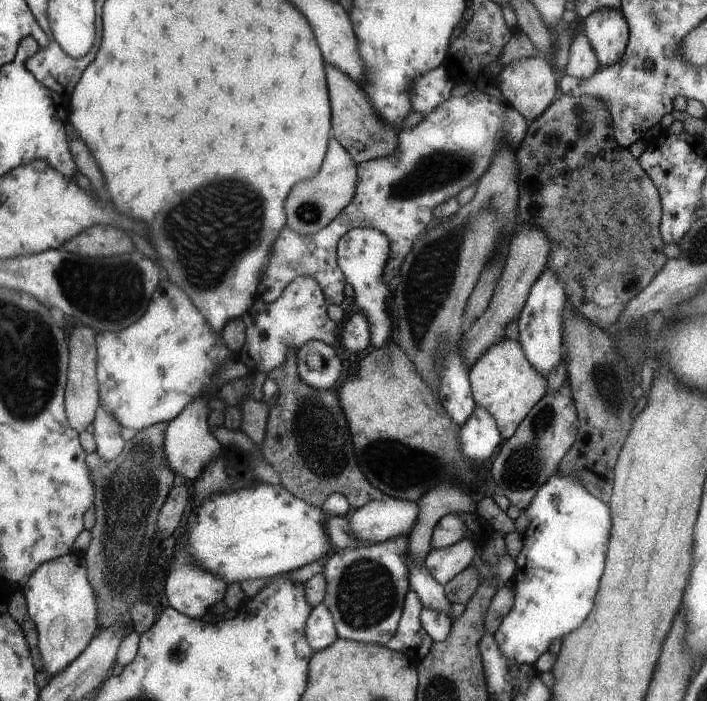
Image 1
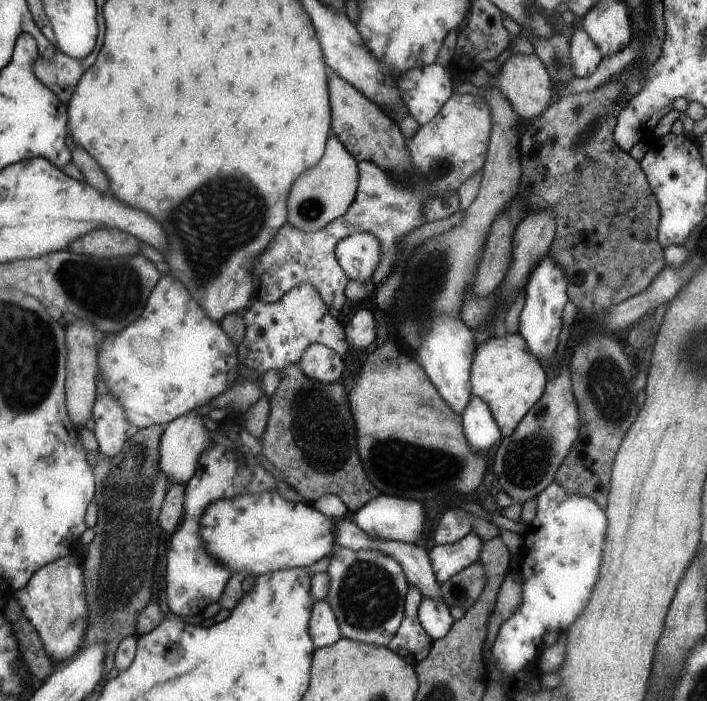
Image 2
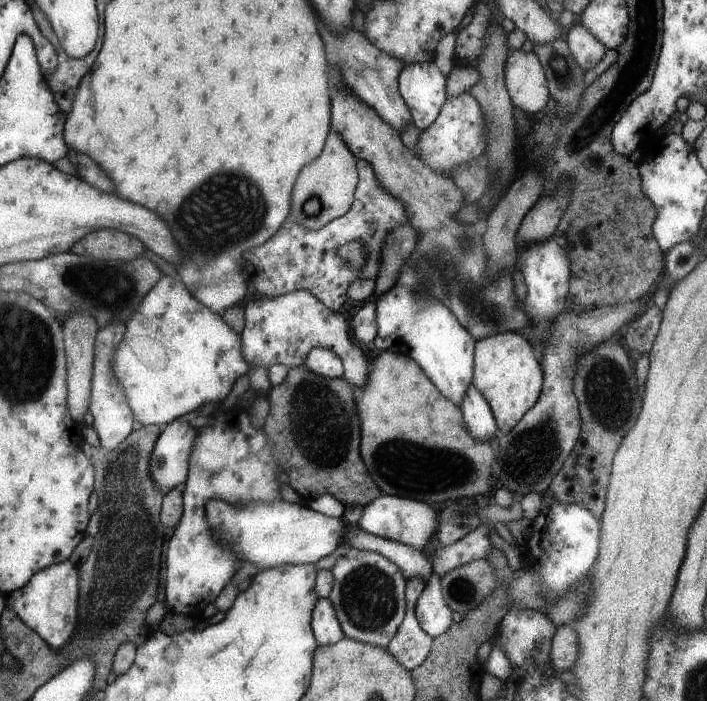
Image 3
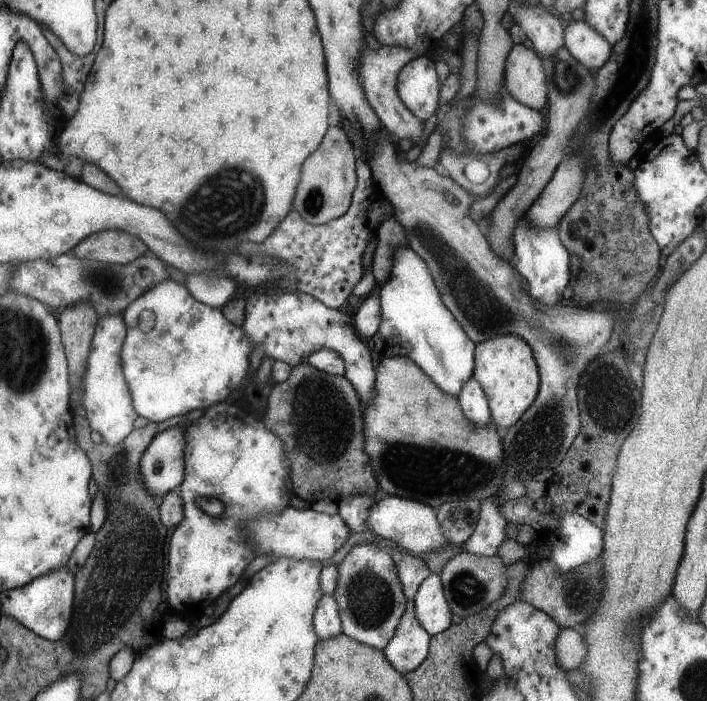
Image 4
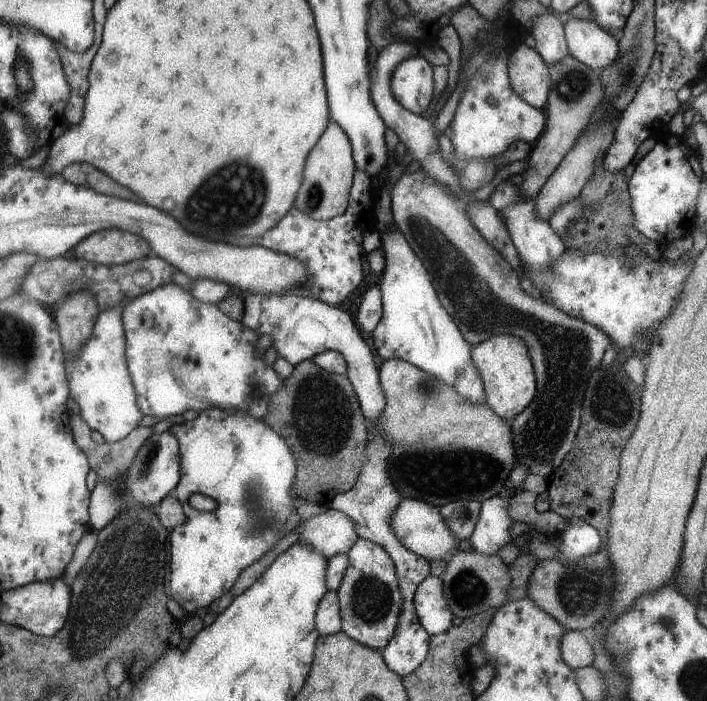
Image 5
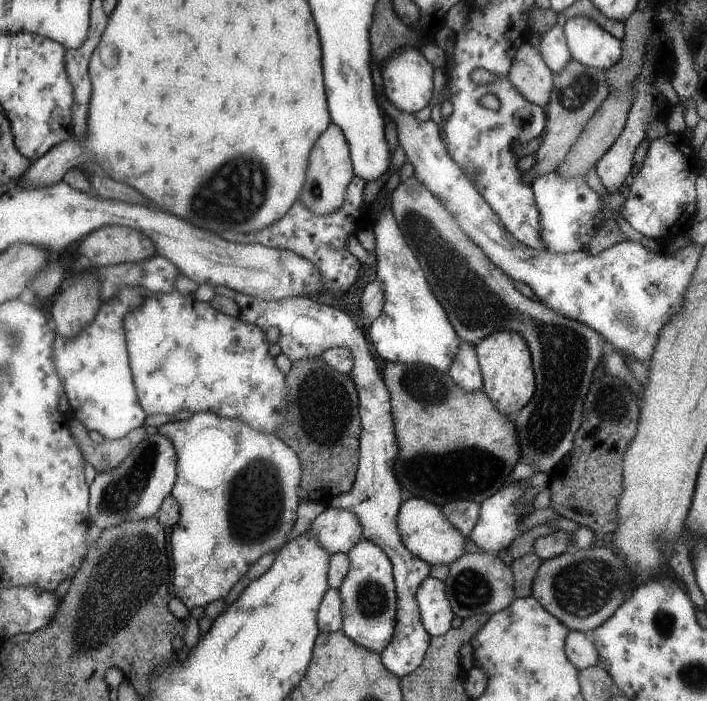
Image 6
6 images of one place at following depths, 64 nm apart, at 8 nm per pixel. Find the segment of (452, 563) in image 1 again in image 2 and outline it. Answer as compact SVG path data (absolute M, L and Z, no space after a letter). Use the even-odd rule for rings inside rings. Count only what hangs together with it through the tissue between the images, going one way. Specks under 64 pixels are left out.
M473 530L449 546L429 544L427 546L429 562L437 582L441 584L449 580L453 574L457 574L459 570L477 562L481 558L481 550L483 550L483 542L473 534Z

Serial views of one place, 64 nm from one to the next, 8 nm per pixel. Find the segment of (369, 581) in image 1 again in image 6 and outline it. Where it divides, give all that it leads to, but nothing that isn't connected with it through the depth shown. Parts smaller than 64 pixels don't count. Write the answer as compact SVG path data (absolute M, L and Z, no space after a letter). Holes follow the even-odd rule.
M363 538L349 550L347 556L351 566L339 586L341 614L343 614L341 632L345 632L345 636L351 638L357 646L381 654L395 634L397 592L395 592L393 566L377 544Z

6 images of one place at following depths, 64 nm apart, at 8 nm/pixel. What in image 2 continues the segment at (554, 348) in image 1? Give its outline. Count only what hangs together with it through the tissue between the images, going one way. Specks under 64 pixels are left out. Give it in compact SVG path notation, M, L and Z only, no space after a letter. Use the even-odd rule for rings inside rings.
M543 256L537 266L529 272L527 284L525 284L525 304L519 314L519 336L527 344L527 352L539 362L541 366L551 366L551 358L557 356L557 344L559 344L559 334L563 328L563 308L569 302L567 300L567 282L565 282L565 272L555 266L555 262L549 256Z

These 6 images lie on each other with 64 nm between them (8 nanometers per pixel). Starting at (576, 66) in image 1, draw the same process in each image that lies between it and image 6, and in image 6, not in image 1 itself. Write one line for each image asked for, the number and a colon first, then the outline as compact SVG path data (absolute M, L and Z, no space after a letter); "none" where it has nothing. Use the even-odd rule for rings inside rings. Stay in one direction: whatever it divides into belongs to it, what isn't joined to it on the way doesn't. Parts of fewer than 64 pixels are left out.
2: M579 28L571 36L569 58L571 58L571 74L575 78L585 78L595 72L595 68L603 56L599 54L599 50L591 42L591 38L583 32L583 28Z
3: M583 24L569 26L567 30L569 32L565 42L569 44L571 54L583 72L591 70L599 60L603 60L607 48L603 48L603 44Z
4: M571 20L565 24L563 46L589 70L599 70L613 54L613 46L603 36L599 36L599 32L593 30L593 26L589 26L585 20Z
5: M569 18L565 24L565 40L569 56L593 70L607 68L619 56L619 42L597 22Z
6: M573 16L563 24L563 34L573 62L607 72L625 52L625 36L615 38L593 18Z

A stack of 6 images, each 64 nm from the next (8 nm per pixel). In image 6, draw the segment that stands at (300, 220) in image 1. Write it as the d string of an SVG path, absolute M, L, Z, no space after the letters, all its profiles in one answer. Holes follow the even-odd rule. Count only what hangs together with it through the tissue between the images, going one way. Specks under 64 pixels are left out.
M329 124L327 130L315 140L309 162L307 162L307 176L299 194L299 202L307 206L315 216L325 216L331 212L337 212L341 204L345 202L345 190L347 184L353 178L353 162L351 162L351 150L345 140L345 134L337 124Z

